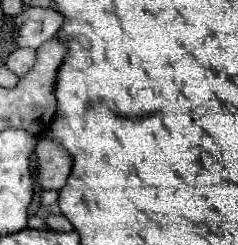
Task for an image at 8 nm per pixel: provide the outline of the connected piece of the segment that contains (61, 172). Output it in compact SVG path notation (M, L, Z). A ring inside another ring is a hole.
M41 140L41 144L37 144L37 158L39 158L37 182L43 188L61 190L67 184L67 178L71 174L71 166L73 166L71 158L73 156L57 142Z

